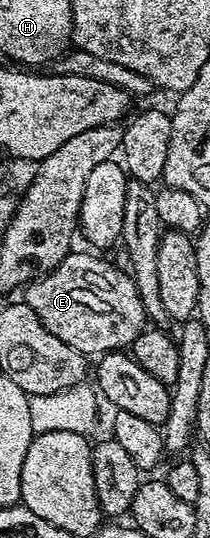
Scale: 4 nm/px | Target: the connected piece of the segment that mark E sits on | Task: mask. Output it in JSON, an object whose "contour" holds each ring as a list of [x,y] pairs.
{"contour":[[[72,250],[49,275],[31,281],[23,291],[24,302],[36,311],[37,317],[52,334],[56,334],[56,338],[60,338],[60,342],[68,342],[72,350],[80,350],[87,358],[98,358],[108,352],[129,349],[148,324],[134,279],[125,269],[122,271],[98,257],[101,255],[78,251]]]}

